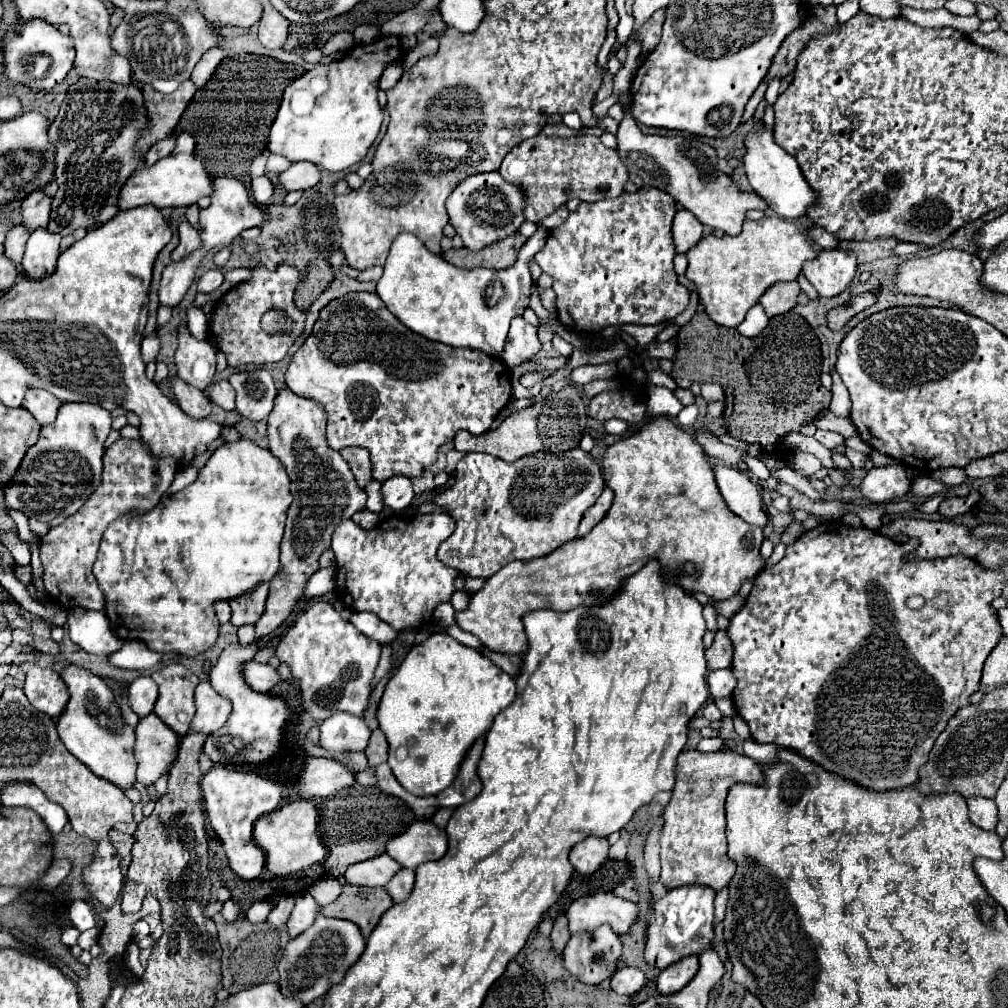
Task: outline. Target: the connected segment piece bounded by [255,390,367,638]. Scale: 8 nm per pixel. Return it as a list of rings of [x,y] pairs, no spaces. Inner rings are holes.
[[[283,390],[279,392],[277,400],[275,400],[275,408],[269,416],[269,426],[267,426],[267,434],[269,434],[269,450],[281,458],[281,462],[287,468],[287,474],[291,478],[291,494],[293,494],[293,502],[287,510],[287,526],[285,526],[285,536],[281,542],[281,572],[269,582],[269,598],[267,598],[267,608],[265,614],[259,618],[257,626],[255,626],[255,638],[263,638],[273,634],[287,618],[289,614],[295,610],[297,602],[303,598],[305,592],[305,584],[309,580],[309,576],[313,576],[319,570],[319,556],[331,546],[331,534],[337,528],[337,522],[351,518],[357,510],[365,508],[365,500],[367,494],[357,486],[353,472],[349,470],[347,462],[343,460],[343,456],[329,448],[329,444],[325,442],[325,408],[313,400],[301,398],[297,394],[293,394],[291,390]]]

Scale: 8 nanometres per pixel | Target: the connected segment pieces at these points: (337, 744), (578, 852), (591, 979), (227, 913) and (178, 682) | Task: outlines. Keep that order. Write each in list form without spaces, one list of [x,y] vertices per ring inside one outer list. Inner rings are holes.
[[[337,712],[321,724],[321,746],[329,752],[361,752],[369,744],[371,728],[363,718]]]
[[[589,836],[569,852],[569,862],[579,874],[589,876],[603,864],[603,860],[607,858],[607,852],[609,852],[607,838]]]
[[[601,926],[593,932],[579,932],[571,936],[569,944],[563,950],[563,966],[583,984],[601,984],[603,980],[611,978],[613,972],[617,970],[621,950],[623,950],[621,938],[609,926]]]
[[[227,900],[225,902],[225,906],[223,906],[223,916],[225,916],[225,920],[227,922],[233,922],[233,920],[237,920],[239,918],[239,912],[241,912],[241,908],[239,908],[239,904],[237,902],[233,902],[233,900]]]
[[[181,664],[165,666],[151,678],[159,684],[159,700],[155,704],[155,714],[179,736],[185,736],[195,714],[193,692],[199,684],[199,678]]]

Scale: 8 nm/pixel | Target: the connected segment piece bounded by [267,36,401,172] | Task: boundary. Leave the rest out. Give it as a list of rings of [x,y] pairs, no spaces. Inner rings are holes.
[[[381,36],[371,44],[357,44],[341,60],[317,64],[293,80],[285,88],[277,118],[273,120],[267,144],[269,152],[285,156],[291,162],[309,160],[331,172],[359,164],[375,142],[383,122],[383,110],[377,104],[379,78],[397,60],[401,60],[401,42],[395,36]],[[321,80],[325,80],[323,92],[317,90]]]

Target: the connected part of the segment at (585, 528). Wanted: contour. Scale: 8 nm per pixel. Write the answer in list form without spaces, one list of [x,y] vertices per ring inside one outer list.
[[[609,486],[603,488],[603,494],[599,496],[599,500],[583,514],[583,520],[579,524],[579,536],[585,536],[593,530],[595,524],[599,524],[603,520],[603,516],[607,514],[607,510],[611,508],[611,502],[613,502],[613,490]]]

